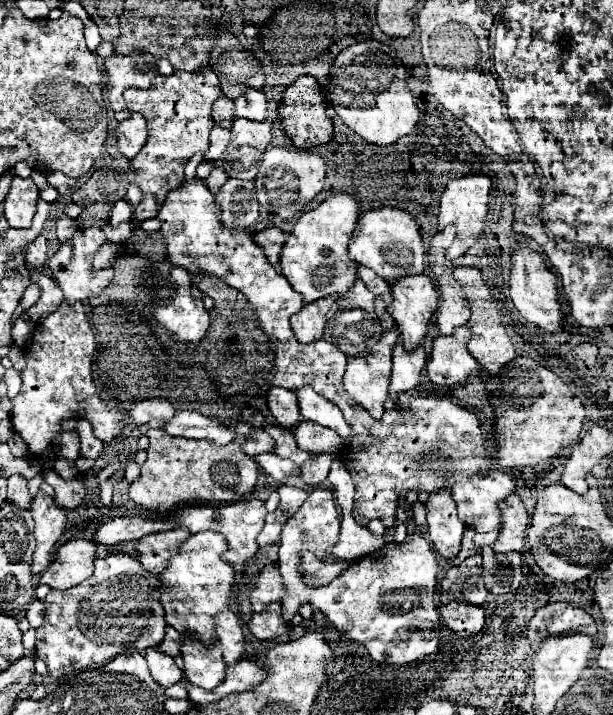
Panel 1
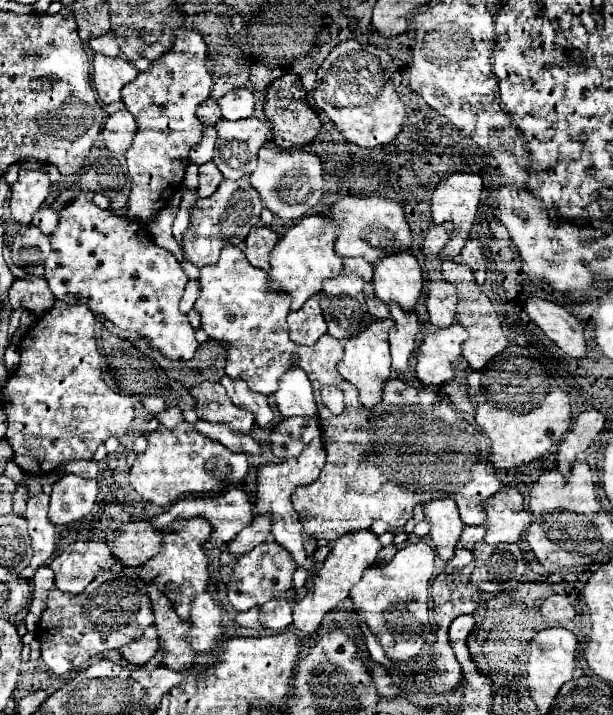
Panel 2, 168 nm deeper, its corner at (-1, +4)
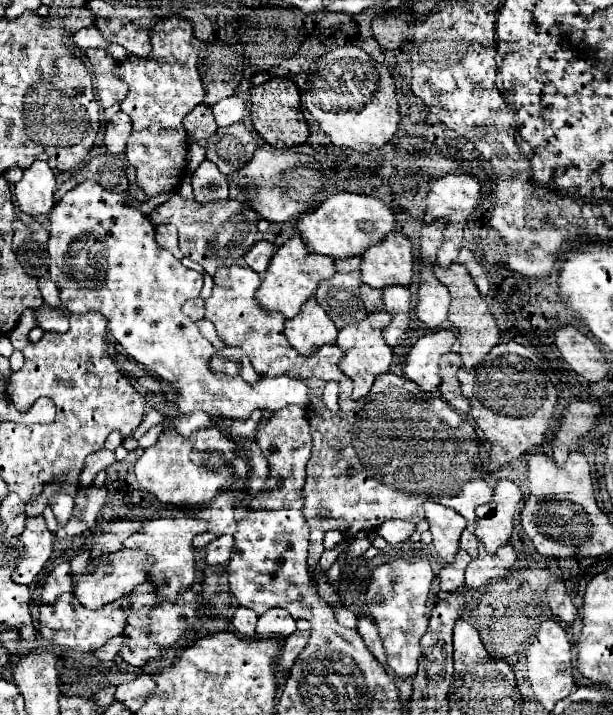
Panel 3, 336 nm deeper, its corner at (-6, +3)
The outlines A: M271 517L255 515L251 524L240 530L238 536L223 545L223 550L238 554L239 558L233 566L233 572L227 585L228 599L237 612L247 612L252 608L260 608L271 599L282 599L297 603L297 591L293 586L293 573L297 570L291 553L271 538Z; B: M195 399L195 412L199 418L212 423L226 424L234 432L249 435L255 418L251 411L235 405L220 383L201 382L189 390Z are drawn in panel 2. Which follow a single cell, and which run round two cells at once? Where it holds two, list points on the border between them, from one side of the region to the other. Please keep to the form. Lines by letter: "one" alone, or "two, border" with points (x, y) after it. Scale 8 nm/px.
A: two, border (270, 538), (266, 538), (250, 550), (244, 551), (239, 555)
B: one

